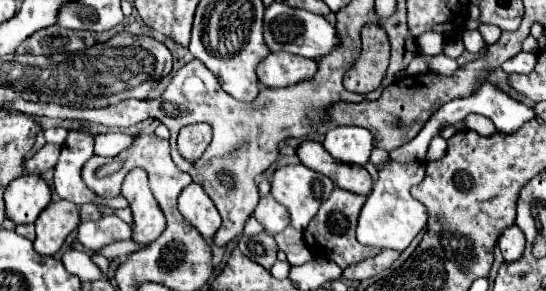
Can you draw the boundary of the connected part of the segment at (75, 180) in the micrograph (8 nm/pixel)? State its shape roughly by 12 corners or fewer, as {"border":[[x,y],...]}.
{"border":[[69,130],[55,166],[55,192],[73,204],[97,200],[127,208],[125,198],[103,200],[81,180],[93,156],[93,134]]}

